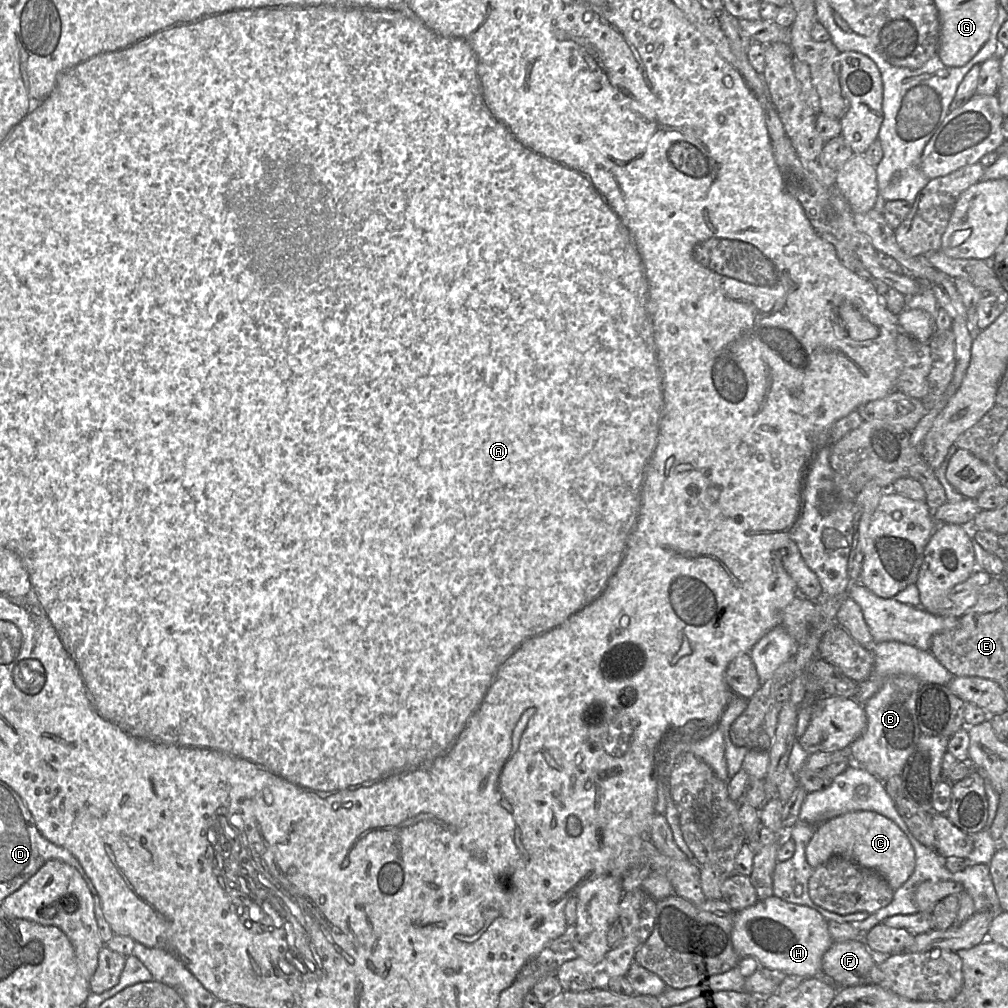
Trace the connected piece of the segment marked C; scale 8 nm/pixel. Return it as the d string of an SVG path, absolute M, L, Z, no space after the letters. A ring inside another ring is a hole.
M872 811L848 812L817 825L806 846L806 859L813 868L825 863L834 855L840 855L859 865L873 869L882 875L893 890L900 888L915 869L915 851L905 833L890 819Z

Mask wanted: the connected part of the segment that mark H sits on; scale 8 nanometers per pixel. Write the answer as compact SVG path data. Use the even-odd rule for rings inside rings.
M775 895L758 900L755 904L735 912L732 941L739 957L753 956L760 966L777 969L785 974L803 977L819 976L822 973L822 958L834 939L828 930L828 920L818 911L805 905L787 902Z

